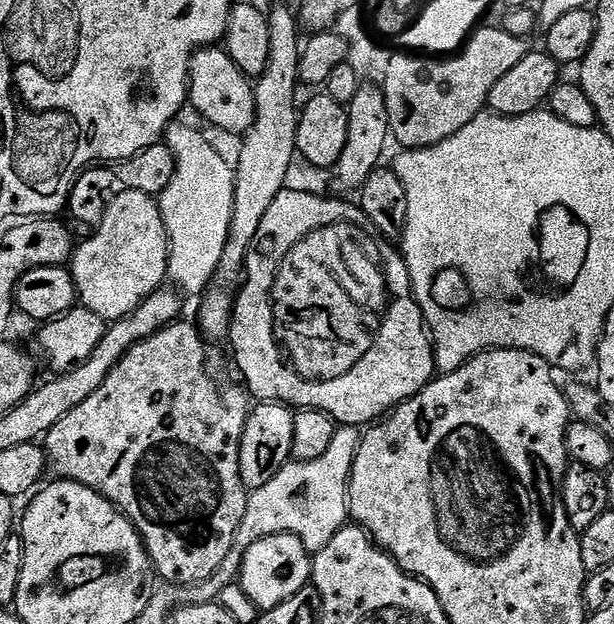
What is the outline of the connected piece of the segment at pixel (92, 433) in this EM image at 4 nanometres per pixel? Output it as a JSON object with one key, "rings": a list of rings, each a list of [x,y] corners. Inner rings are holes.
{"rings":[[[186,320],[171,323],[163,330],[159,330],[153,336],[133,344],[119,363],[105,376],[105,380],[85,404],[77,404],[69,416],[57,420],[53,428],[45,436],[45,453],[48,467],[56,470],[58,477],[63,480],[70,479],[80,482],[89,488],[99,491],[114,506],[126,516],[135,529],[139,531],[143,546],[147,549],[147,555],[151,557],[151,564],[156,575],[159,574],[165,581],[171,582],[172,587],[186,588],[200,586],[205,580],[209,580],[221,568],[225,556],[235,545],[237,528],[241,528],[241,520],[245,520],[247,511],[247,499],[249,491],[247,485],[241,480],[239,468],[239,449],[241,448],[241,436],[245,432],[247,416],[253,409],[252,399],[242,385],[227,386],[222,390],[217,379],[211,375],[211,366],[207,363],[207,346],[198,325],[191,326]]]}

